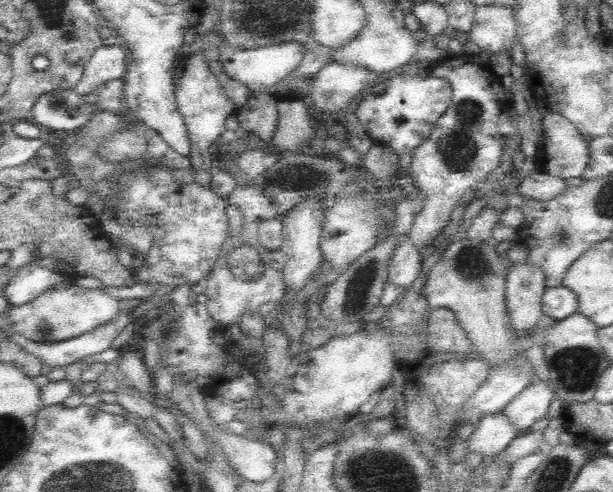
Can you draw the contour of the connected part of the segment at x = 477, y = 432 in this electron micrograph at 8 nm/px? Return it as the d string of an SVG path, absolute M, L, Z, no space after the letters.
M496 413L480 419L476 429L470 433L468 451L478 451L484 457L496 457L516 437L518 437L518 431L514 429L514 425L502 413Z

